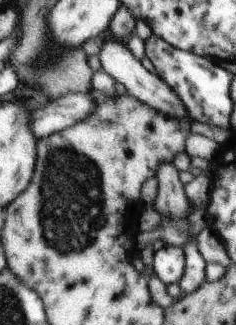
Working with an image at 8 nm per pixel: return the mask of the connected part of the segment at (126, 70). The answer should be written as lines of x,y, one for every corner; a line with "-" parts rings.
108,33
103,37
99,58
103,71
109,73
109,75
114,77
119,83
122,83
128,89
129,94
133,94
136,98
141,98
141,101
152,105
158,110
163,110
166,114
179,116
180,118
187,116
191,123
195,122
190,117
188,109
181,101
181,98
173,91
173,88
161,79
159,73
153,74
149,69
145,69
145,65
143,65
140,59
137,59
137,57
133,55
133,51
127,47
126,41
118,40

